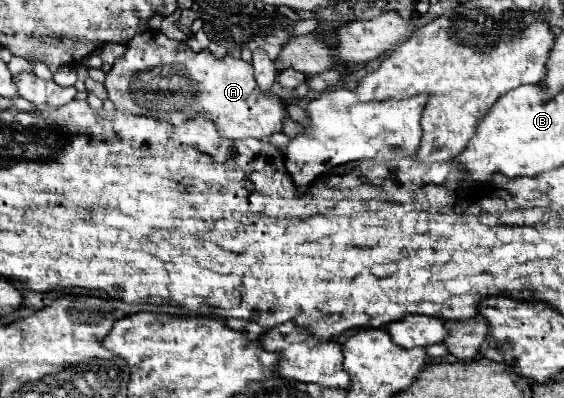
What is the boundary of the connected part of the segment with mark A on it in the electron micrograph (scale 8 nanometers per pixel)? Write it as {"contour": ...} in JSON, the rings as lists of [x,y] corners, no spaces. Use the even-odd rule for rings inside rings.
{"contour":[[[148,29],[144,33],[138,33],[126,47],[124,57],[116,59],[112,69],[106,75],[106,91],[108,99],[114,101],[116,109],[134,113],[134,115],[146,115],[154,119],[164,119],[172,125],[180,125],[192,117],[206,117],[218,125],[218,131],[226,139],[260,139],[268,141],[274,133],[282,131],[282,123],[288,117],[288,105],[276,97],[272,91],[262,91],[254,79],[252,65],[234,59],[230,55],[216,59],[208,49],[202,49],[194,53],[186,43],[182,41],[172,41],[168,39],[162,31]]]}

